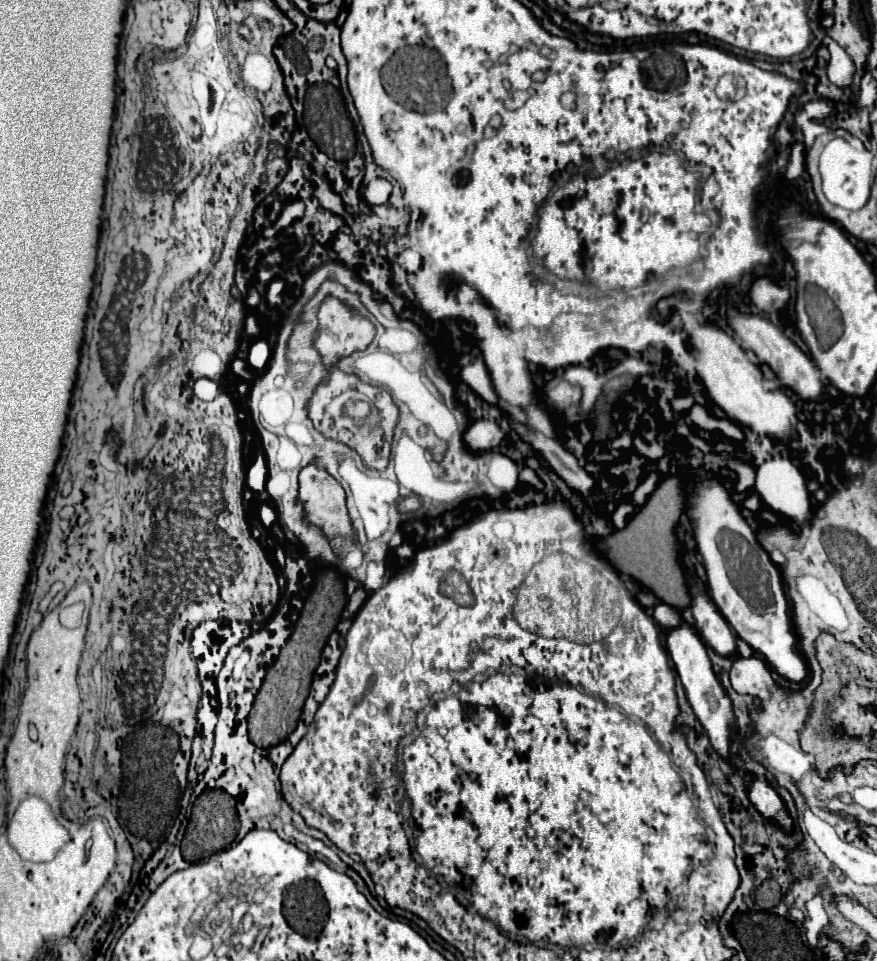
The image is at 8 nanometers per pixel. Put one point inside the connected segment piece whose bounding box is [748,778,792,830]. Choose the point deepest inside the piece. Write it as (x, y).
(766, 801)

